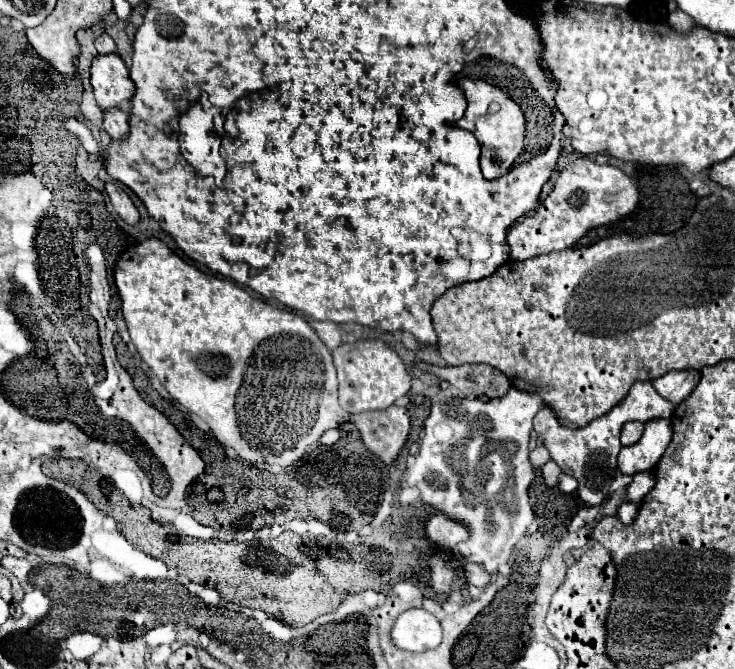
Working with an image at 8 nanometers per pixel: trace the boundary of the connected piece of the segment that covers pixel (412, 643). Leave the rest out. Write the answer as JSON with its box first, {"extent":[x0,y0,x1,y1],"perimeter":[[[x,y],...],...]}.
{"extent":[390,608,442,652],"perimeter":[[[412,608],[400,614],[390,630],[392,644],[406,652],[432,650],[442,642],[440,622],[424,608]]]}

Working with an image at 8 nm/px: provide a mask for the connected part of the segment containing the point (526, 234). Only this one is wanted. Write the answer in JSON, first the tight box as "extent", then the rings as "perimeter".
{"extent":[506,158,640,260],"perimeter":[[[578,158],[562,168],[554,190],[538,206],[532,218],[524,218],[508,228],[506,242],[510,246],[510,260],[528,260],[540,254],[572,248],[588,230],[612,224],[622,216],[634,212],[640,202],[636,178],[624,174],[610,164],[598,164],[590,158]]]}

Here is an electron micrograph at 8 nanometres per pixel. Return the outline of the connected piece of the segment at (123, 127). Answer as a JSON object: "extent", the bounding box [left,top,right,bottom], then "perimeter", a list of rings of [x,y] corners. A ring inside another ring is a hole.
{"extent":[104,108,128,140],"perimeter":[[[106,108],[104,112],[104,130],[114,138],[120,140],[128,132],[128,114],[122,108]]]}

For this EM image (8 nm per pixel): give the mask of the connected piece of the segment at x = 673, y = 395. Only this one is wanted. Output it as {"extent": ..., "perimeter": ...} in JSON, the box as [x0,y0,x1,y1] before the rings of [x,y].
{"extent":[652,368,700,404],"perimeter":[[[688,368],[678,372],[666,372],[664,376],[656,378],[652,384],[662,398],[674,404],[680,404],[684,398],[688,398],[688,394],[696,388],[698,382],[700,382],[700,372],[694,368]]]}

